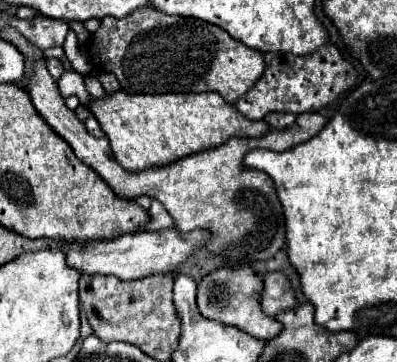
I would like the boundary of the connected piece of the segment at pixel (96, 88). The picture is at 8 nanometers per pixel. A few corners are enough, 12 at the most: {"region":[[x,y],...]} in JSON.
{"region":[[84,75],[86,89],[97,99],[104,97],[105,90],[97,78]]}

